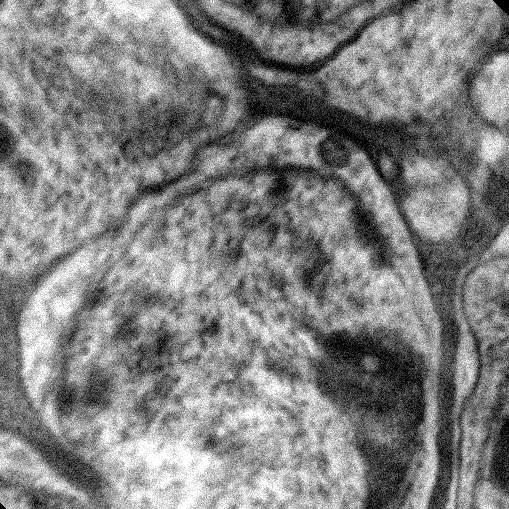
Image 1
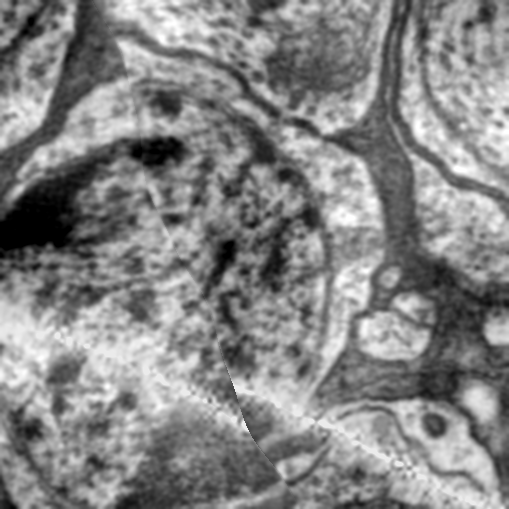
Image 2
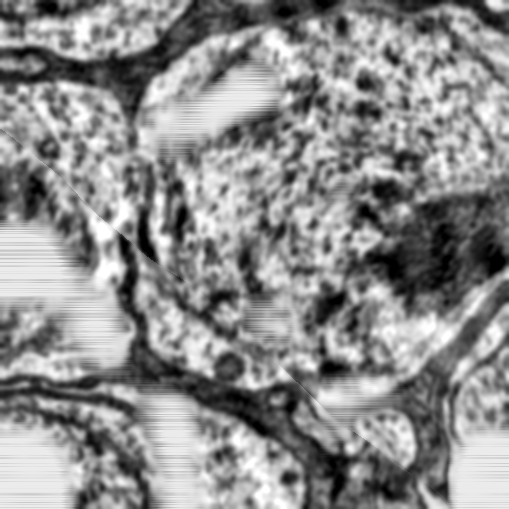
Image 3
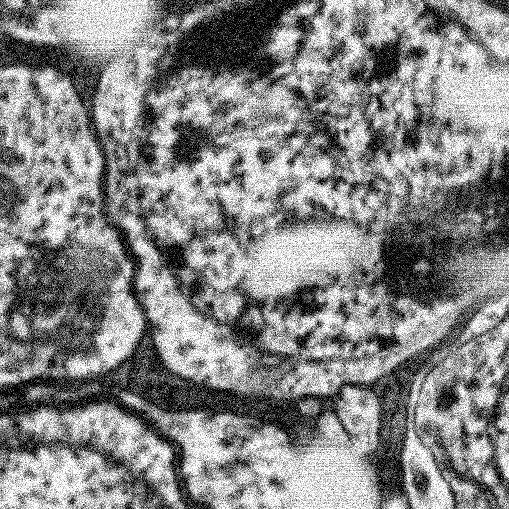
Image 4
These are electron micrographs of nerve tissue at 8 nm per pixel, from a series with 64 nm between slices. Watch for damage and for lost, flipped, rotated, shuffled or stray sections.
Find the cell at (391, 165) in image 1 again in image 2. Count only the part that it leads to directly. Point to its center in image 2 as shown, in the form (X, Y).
(389, 277)

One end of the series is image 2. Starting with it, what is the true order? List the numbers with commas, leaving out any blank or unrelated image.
2, 4, 1, 3

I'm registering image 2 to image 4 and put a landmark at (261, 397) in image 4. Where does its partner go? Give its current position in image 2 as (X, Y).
(385, 239)

